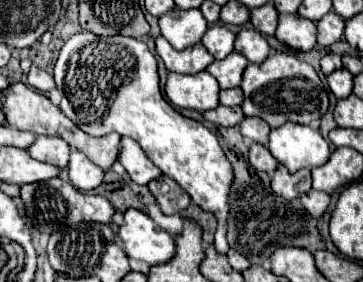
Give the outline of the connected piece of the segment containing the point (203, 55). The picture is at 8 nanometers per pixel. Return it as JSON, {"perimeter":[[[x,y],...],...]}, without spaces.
{"perimeter":[[[164,37],[156,39],[156,53],[164,61],[166,69],[174,73],[200,73],[214,61],[214,57],[200,43],[176,51]]]}

